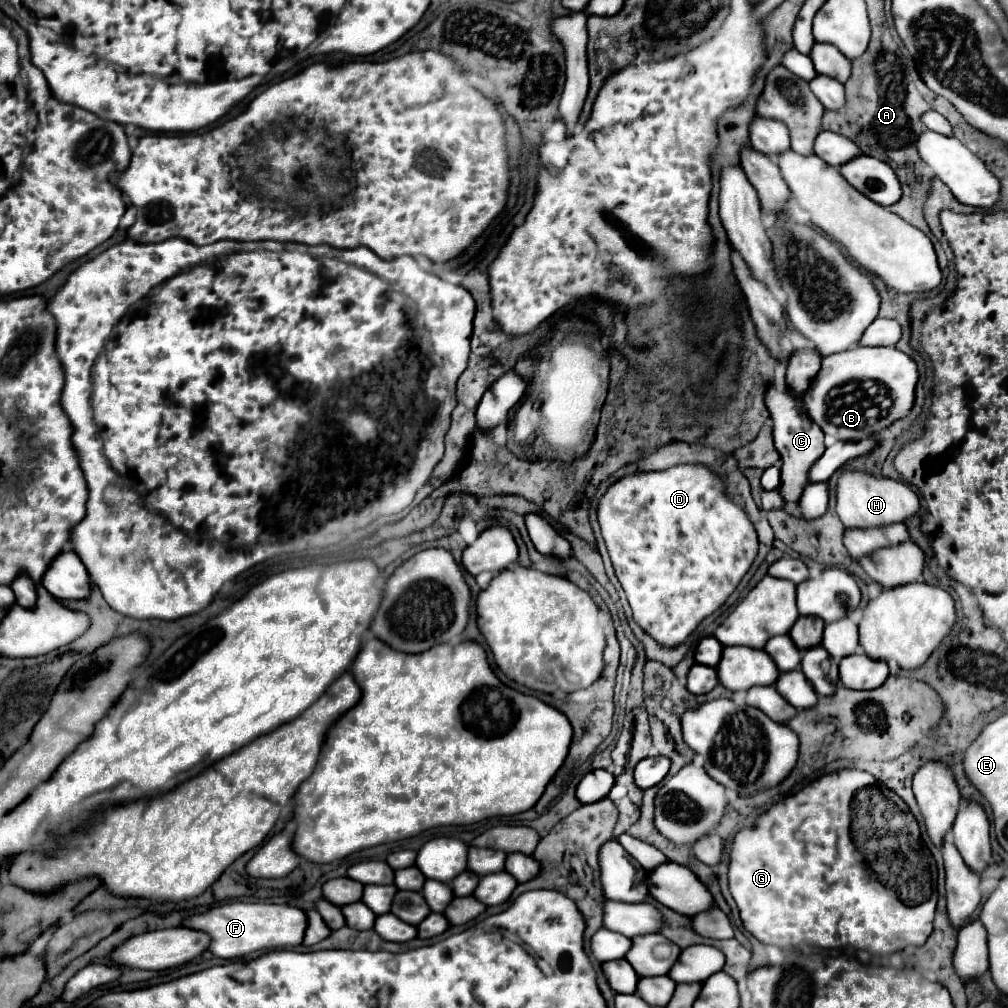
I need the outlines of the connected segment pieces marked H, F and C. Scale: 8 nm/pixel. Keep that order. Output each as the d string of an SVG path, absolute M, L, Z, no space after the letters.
M844 472L838 480L836 498L838 516L846 528L884 528L898 522L904 524L920 510L920 500L910 486L882 476L870 476L866 472Z
M232 902L232 904L212 908L206 914L190 918L186 926L208 932L212 936L210 952L214 952L220 958L232 960L232 958L240 958L262 948L300 946L302 936L306 932L306 914L300 908L280 906L280 904Z
M774 386L766 392L766 406L770 410L772 422L774 422L774 444L782 458L782 484L778 488L784 502L798 504L800 496L808 484L808 472L810 466L822 456L824 452L824 434L822 430L806 416L806 408L798 396L792 396L792 392L786 388L784 392L776 390Z

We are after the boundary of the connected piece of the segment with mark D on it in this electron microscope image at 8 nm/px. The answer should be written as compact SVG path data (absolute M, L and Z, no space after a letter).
M682 464L664 472L638 472L612 484L600 498L598 522L616 576L638 626L660 646L678 648L736 590L758 554L758 536L746 514L726 498L724 484L708 468Z

